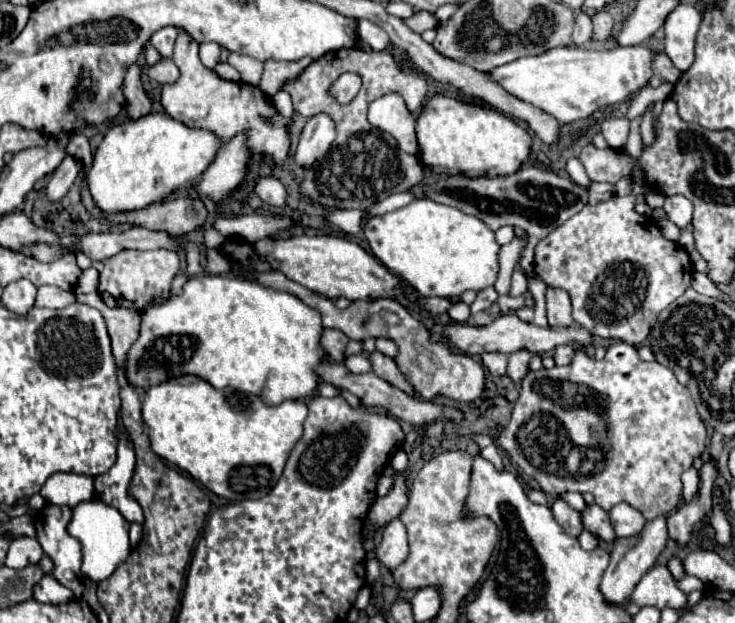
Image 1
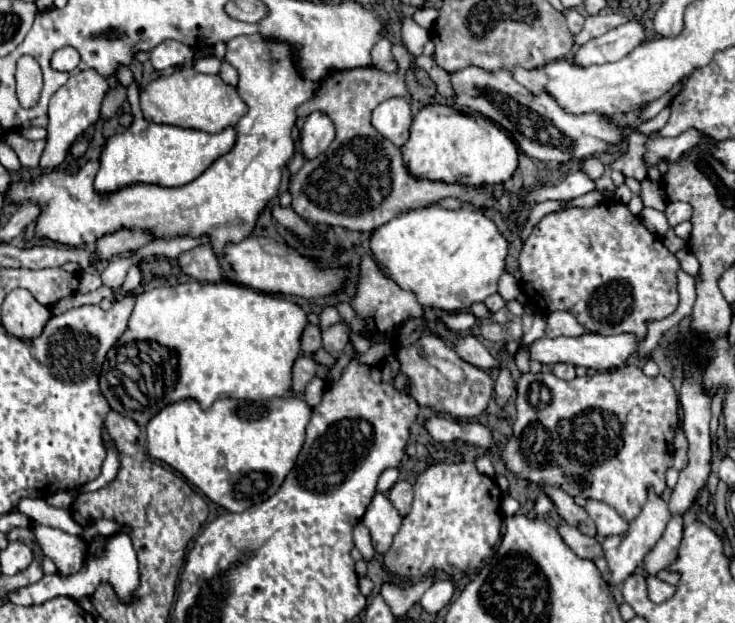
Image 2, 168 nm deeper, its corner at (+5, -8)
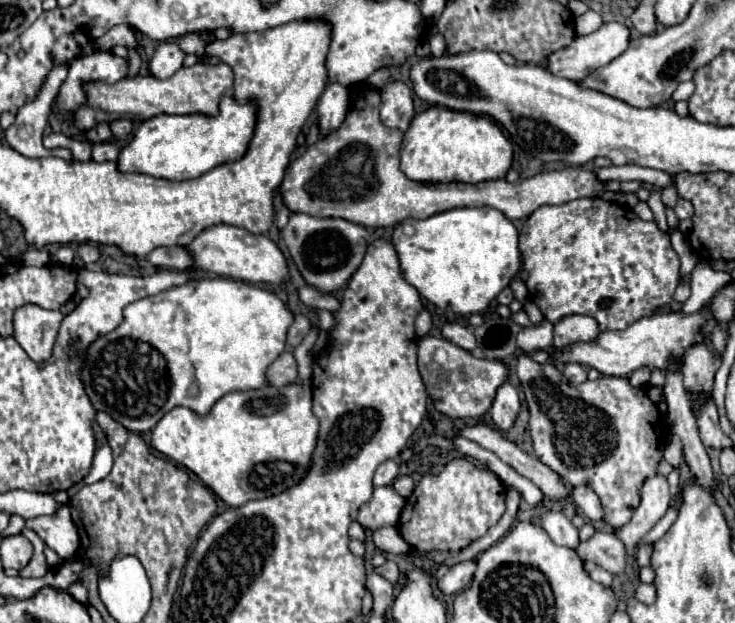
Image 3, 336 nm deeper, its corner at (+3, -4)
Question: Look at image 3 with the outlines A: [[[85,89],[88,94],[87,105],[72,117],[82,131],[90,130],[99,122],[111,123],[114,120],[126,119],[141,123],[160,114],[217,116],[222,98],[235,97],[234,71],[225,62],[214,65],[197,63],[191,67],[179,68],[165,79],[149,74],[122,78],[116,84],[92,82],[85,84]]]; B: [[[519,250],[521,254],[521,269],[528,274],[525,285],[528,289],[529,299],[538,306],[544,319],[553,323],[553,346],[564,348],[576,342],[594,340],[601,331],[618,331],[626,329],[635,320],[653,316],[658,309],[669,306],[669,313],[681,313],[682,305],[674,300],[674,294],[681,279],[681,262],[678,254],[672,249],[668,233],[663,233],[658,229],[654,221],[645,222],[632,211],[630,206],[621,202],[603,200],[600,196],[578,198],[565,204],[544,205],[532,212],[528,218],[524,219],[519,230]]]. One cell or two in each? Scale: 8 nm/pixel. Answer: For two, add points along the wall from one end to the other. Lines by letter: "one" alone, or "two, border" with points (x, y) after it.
A: one
B: two, border (553, 323), (563, 315), (578, 313), (589, 315), (597, 323), (600, 331)

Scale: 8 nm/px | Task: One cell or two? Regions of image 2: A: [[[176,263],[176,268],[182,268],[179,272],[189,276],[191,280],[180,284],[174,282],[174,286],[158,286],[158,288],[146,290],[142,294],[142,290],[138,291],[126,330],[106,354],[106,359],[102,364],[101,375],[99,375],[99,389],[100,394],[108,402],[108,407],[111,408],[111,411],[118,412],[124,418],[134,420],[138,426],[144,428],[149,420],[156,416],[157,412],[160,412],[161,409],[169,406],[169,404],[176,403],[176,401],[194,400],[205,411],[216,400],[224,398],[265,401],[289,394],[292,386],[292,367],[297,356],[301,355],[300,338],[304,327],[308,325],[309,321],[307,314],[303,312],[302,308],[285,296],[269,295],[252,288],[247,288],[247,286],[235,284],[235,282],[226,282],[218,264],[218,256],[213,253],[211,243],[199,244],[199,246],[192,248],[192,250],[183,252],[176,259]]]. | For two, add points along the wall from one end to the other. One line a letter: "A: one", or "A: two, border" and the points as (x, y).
A: two, border (191, 279), (209, 282), (225, 281)

